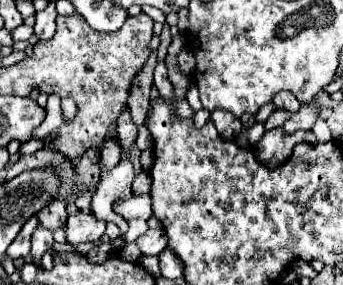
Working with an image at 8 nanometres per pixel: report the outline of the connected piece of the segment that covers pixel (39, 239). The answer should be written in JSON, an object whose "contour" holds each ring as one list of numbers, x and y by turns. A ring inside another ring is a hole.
{"contour":[[37,227,35,233,31,235,31,259,33,261,39,261,43,257,43,253,53,245,53,233,45,227]]}

